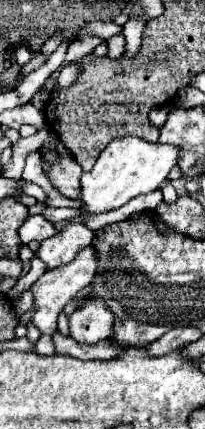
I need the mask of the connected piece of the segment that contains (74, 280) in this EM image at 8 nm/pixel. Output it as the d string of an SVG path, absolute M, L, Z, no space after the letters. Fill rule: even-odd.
M86 246L82 248L74 262L70 262L68 266L60 266L60 270L48 270L44 272L36 284L32 286L32 292L34 292L34 298L36 298L36 304L38 304L38 310L34 312L32 316L32 322L38 326L38 330L42 334L54 334L56 330L56 320L58 320L58 314L62 312L62 308L66 306L66 302L76 296L76 292L80 292L84 286L88 286L92 282L92 278L96 276L96 268L98 268L98 258L96 258L96 250L94 246Z

